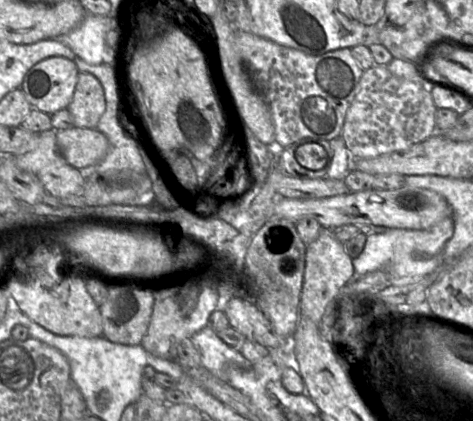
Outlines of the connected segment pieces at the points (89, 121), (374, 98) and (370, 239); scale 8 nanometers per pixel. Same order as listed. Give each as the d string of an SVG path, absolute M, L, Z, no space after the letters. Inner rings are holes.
M79 73L73 99L68 106L74 126L96 128L106 109L104 89L90 73Z
M385 65L364 71L357 94L349 107L341 136L354 158L373 158L410 148L436 131L435 106L430 87L393 75Z
M451 215L428 229L389 228L385 233L368 235L363 252L352 259L354 280L368 273L386 269L391 285L401 286L418 282L441 265L441 251L453 234L454 219Z

